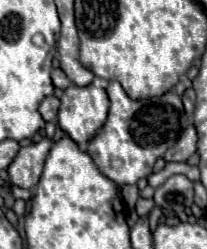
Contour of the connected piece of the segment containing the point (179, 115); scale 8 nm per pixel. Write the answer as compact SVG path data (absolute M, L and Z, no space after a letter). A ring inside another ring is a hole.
M110 81L106 93L110 97L108 119L102 131L88 143L88 155L114 183L134 185L138 179L152 173L156 159L162 157L166 149L178 141L182 129L188 127L190 121L182 107L182 99L174 91L168 91L154 99L134 101L126 95L118 81Z

